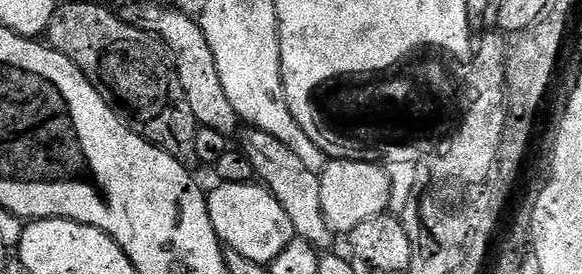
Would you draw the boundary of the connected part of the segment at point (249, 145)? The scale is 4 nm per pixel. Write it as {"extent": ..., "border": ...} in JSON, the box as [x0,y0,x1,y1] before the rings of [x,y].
{"extent":[240,127,336,251],"border":[[[253,127],[245,131],[246,134],[245,132],[241,134],[243,137],[240,151],[248,155],[257,180],[270,190],[272,196],[280,203],[280,207],[288,211],[288,219],[292,219],[295,234],[308,239],[308,243],[312,243],[320,251],[329,250],[336,237],[330,232],[326,217],[322,214],[319,174],[308,171],[308,167],[304,167],[304,159],[300,159],[300,155],[296,155],[292,147],[284,147],[284,143],[276,139],[276,135],[268,135],[268,131],[260,131]]]}

